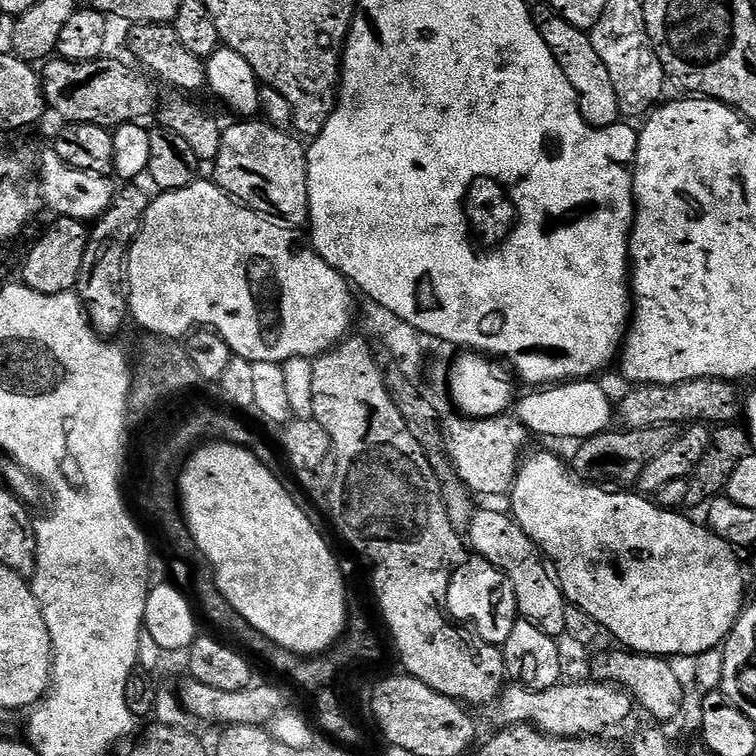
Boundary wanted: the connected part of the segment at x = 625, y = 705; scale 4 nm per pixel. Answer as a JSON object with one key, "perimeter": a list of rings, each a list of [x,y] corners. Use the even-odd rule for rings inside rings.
{"perimeter":[[[561,682],[550,690],[541,692],[531,692],[529,688],[519,686],[505,687],[501,691],[498,707],[505,725],[529,724],[546,736],[575,740],[600,738],[608,734],[604,732],[626,723],[632,708],[634,709],[634,701],[627,692],[604,682]]]}

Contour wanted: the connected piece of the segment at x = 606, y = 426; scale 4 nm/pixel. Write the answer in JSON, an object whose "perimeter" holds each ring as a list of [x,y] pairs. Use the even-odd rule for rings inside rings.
{"perimeter":[[[585,378],[533,391],[536,393],[517,401],[514,414],[533,435],[582,442],[609,431],[613,425],[612,420],[614,422],[613,401],[611,404],[603,388],[596,383],[598,382]]]}

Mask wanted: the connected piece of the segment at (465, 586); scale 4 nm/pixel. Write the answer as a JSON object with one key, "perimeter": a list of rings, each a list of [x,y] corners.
{"perimeter":[[[479,558],[465,559],[457,566],[450,578],[444,603],[447,615],[457,625],[469,624],[476,631],[478,639],[496,646],[502,646],[506,638],[510,638],[518,619],[516,599],[506,574],[502,574],[490,562]]]}

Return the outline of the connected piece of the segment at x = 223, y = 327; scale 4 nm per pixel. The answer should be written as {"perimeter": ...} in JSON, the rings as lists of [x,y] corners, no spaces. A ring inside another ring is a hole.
{"perimeter":[[[204,178],[197,179],[195,184],[186,186],[182,190],[174,190],[173,192],[160,192],[159,195],[149,203],[146,214],[144,215],[144,224],[140,228],[140,233],[136,235],[136,241],[132,243],[131,248],[128,250],[128,306],[130,309],[131,319],[137,320],[145,329],[145,333],[151,334],[153,336],[159,336],[161,338],[184,338],[187,337],[189,333],[193,330],[204,330],[208,329],[215,332],[222,339],[225,340],[226,344],[229,346],[229,350],[233,352],[237,357],[246,359],[249,363],[268,363],[273,366],[281,366],[291,359],[306,359],[311,361],[317,356],[323,356],[324,353],[331,351],[333,348],[337,347],[349,335],[348,327],[352,324],[352,296],[353,293],[350,291],[350,285],[344,276],[338,271],[334,270],[323,258],[321,258],[318,253],[312,251],[311,247],[304,246],[300,248],[300,244],[296,241],[297,233],[293,229],[287,226],[281,226],[279,223],[273,222],[271,219],[265,218],[260,215],[259,212],[245,208],[243,204],[235,201],[232,197],[226,195],[218,185],[216,185],[211,179],[204,180]]]}

